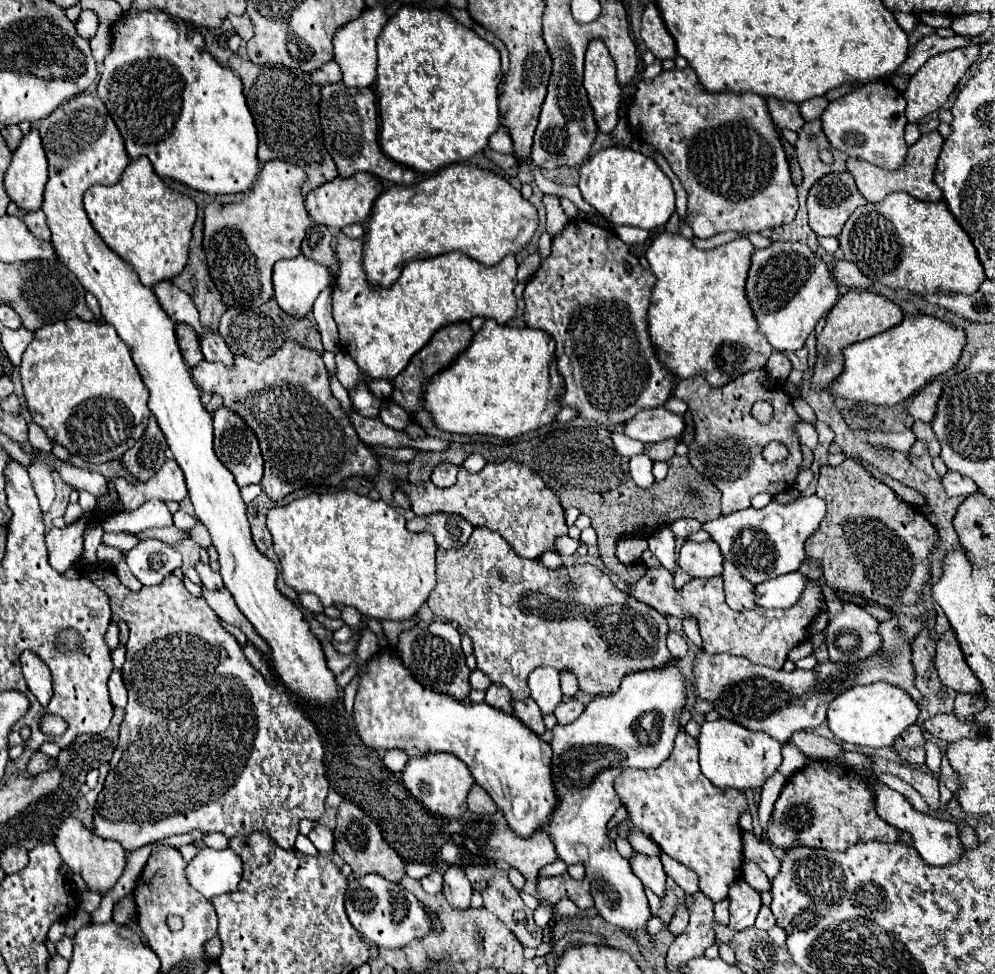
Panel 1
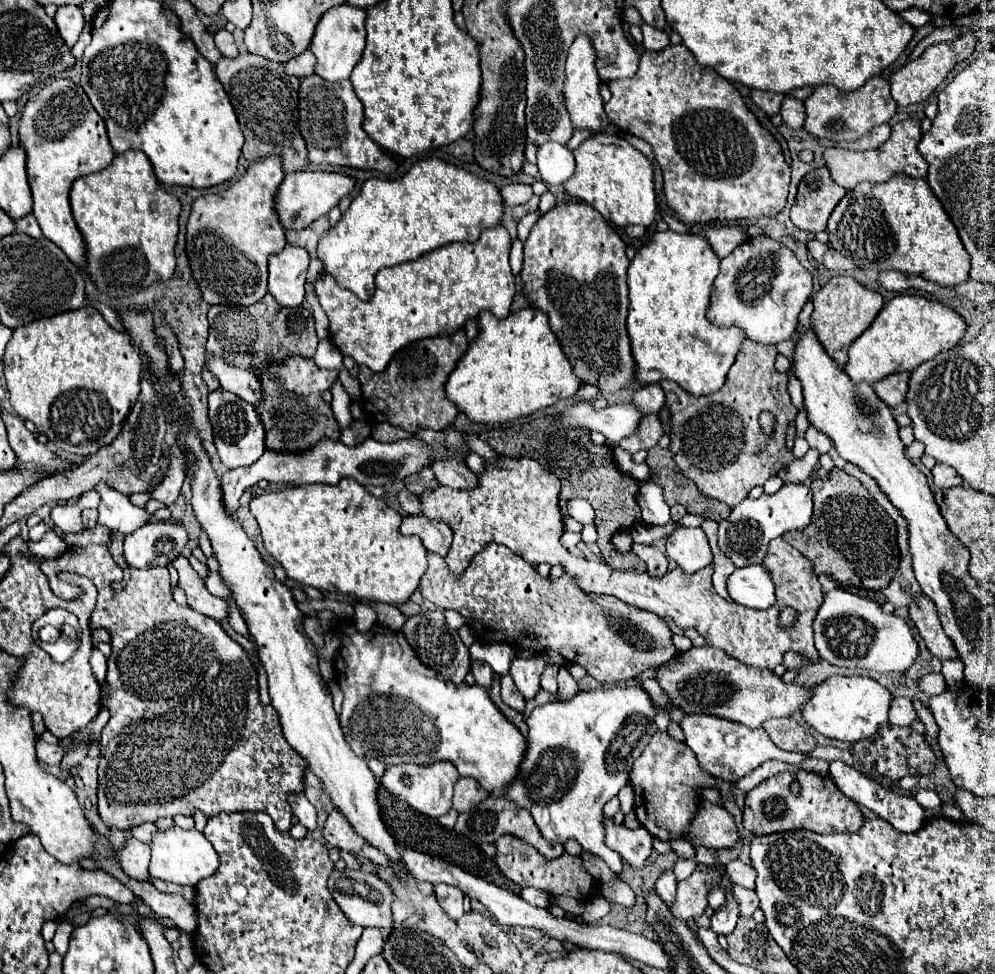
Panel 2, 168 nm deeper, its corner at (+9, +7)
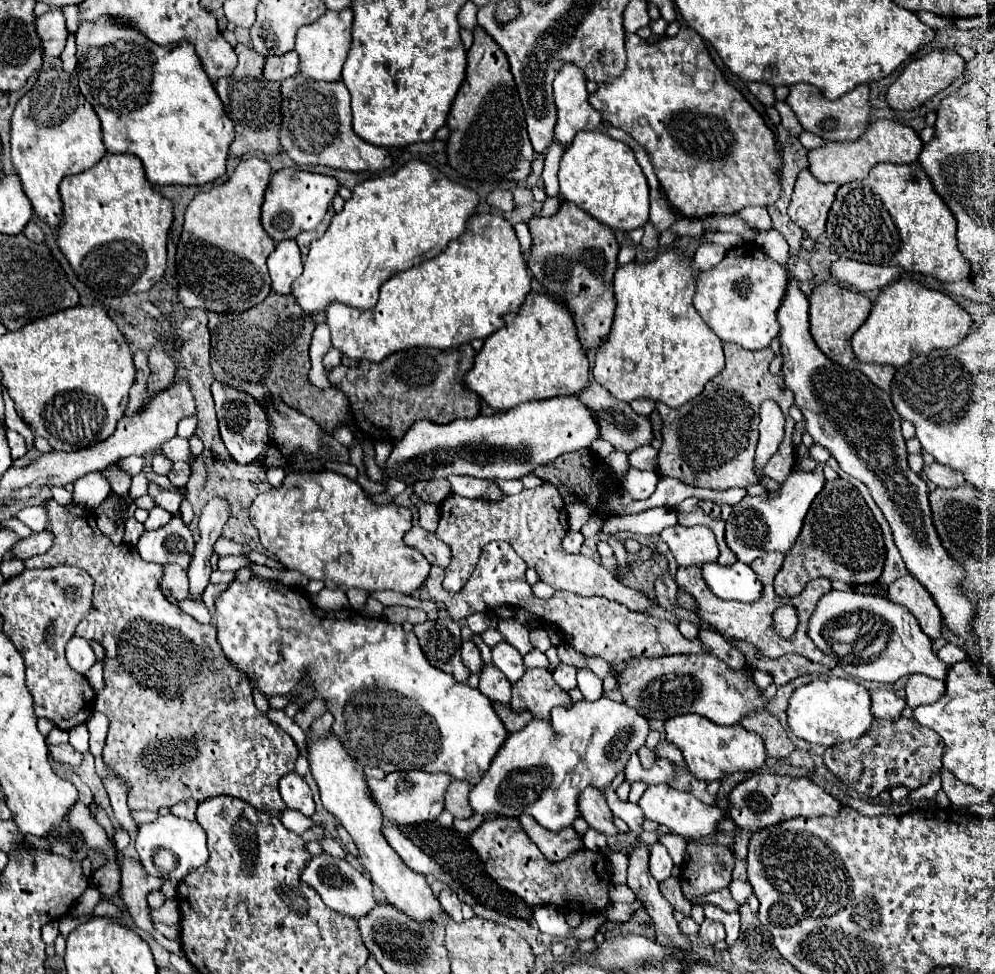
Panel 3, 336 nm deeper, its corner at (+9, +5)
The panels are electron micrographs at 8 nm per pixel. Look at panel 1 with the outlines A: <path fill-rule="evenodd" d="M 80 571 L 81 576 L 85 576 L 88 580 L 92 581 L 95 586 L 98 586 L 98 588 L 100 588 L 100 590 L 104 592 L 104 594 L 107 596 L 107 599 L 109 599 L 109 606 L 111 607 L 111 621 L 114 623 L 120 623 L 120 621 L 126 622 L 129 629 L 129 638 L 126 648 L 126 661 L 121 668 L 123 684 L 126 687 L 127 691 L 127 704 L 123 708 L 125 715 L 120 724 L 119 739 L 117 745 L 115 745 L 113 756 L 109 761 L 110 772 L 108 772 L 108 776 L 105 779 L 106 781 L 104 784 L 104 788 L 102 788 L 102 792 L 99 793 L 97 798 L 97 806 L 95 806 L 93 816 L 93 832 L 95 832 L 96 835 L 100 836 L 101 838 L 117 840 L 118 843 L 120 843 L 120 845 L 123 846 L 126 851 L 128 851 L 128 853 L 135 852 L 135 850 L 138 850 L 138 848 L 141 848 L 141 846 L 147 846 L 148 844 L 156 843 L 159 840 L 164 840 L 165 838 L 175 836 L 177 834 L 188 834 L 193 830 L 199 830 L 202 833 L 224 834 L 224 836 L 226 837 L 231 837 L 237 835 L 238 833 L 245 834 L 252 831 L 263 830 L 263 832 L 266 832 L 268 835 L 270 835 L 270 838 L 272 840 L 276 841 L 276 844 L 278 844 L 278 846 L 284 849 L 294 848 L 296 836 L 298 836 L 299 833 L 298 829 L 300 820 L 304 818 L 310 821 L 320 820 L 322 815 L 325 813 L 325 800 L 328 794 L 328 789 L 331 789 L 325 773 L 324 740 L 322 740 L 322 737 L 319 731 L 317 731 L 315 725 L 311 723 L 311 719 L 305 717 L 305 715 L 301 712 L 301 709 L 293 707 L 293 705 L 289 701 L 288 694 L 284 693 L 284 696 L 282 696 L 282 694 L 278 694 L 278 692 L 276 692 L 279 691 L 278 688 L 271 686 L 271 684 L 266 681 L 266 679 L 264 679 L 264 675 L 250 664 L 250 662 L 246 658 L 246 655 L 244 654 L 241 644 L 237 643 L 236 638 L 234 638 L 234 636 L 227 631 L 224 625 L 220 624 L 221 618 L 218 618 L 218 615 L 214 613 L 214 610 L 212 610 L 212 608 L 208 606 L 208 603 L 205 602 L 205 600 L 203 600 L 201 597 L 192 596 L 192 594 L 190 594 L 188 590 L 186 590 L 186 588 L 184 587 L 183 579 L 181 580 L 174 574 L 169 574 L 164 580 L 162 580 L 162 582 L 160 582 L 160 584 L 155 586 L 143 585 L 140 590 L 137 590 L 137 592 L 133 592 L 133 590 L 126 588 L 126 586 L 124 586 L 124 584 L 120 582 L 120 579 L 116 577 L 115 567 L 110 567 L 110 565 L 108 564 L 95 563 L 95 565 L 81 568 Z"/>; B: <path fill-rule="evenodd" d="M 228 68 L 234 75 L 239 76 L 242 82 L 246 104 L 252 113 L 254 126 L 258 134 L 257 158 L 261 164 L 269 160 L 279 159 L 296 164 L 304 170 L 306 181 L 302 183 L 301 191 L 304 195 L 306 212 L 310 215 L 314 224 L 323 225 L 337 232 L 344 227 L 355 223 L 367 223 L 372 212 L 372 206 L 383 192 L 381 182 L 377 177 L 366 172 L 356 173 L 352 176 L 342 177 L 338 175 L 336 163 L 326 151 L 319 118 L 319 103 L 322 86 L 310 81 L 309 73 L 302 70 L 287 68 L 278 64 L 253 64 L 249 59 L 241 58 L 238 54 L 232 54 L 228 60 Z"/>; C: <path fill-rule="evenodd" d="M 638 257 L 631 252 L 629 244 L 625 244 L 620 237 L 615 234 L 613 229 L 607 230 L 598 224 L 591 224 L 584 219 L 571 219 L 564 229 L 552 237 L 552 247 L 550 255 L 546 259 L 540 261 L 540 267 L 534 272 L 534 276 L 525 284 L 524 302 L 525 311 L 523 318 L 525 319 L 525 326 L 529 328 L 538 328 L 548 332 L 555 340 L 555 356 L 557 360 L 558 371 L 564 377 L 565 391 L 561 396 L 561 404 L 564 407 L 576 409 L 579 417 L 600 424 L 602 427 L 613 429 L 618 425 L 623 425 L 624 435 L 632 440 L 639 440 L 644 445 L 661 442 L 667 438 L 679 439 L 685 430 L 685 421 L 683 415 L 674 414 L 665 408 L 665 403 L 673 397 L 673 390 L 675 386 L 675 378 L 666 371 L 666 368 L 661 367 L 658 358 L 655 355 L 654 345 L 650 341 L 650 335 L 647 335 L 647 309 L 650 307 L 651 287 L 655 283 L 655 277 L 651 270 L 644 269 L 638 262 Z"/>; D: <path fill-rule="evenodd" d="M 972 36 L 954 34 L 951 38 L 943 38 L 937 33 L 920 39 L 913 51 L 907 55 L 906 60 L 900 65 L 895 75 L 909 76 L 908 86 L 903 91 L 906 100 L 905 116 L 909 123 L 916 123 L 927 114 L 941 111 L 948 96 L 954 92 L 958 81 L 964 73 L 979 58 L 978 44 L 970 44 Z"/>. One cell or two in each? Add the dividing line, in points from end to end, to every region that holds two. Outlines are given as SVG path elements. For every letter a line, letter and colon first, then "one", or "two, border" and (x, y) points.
A: one
B: two, border (338, 176), (314, 186), (305, 196)
C: two, border (664, 407), (654, 406), (642, 409), (630, 417), (623, 425)
D: two, border (969, 45), (955, 47), (932, 55), (910, 76)

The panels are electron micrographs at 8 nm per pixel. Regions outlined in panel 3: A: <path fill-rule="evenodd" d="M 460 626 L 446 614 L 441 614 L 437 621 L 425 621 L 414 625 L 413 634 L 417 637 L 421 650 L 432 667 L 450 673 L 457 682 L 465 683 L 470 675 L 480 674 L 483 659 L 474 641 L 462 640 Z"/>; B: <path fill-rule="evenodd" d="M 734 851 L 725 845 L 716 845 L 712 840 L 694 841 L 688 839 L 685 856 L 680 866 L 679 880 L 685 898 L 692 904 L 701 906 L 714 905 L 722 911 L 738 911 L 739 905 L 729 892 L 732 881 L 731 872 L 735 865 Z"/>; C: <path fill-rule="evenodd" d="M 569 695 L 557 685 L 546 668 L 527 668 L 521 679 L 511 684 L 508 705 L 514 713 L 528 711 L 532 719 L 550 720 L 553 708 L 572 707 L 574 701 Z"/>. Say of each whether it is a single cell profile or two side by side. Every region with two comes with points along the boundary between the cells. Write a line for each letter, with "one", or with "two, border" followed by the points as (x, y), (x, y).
A: two, border (462, 640), (460, 644), (460, 659), (471, 673)
B: two, border (728, 888), (724, 887), (713, 890), (695, 897), (691, 901)
C: one

